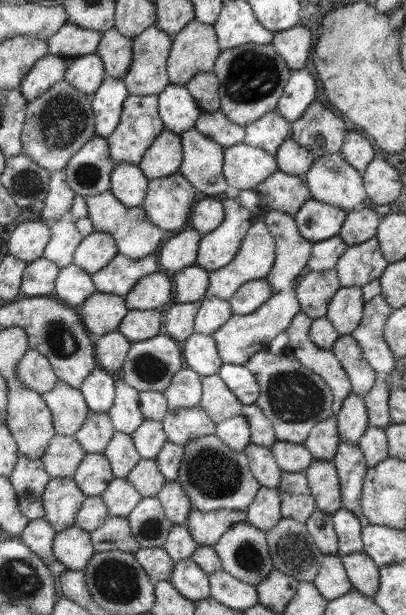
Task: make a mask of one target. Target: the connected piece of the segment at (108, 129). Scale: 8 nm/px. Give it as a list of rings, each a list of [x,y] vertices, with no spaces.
[[[106,77],[93,95],[93,108],[97,121],[97,134],[110,137],[121,124],[123,105],[130,95],[123,78]]]

